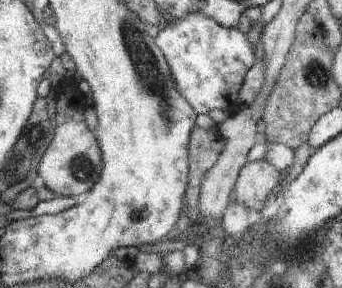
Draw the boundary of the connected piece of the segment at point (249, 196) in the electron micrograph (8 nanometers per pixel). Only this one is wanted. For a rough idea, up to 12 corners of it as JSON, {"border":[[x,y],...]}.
{"border":[[267,159],[247,161],[232,201],[261,213],[280,180]]}

